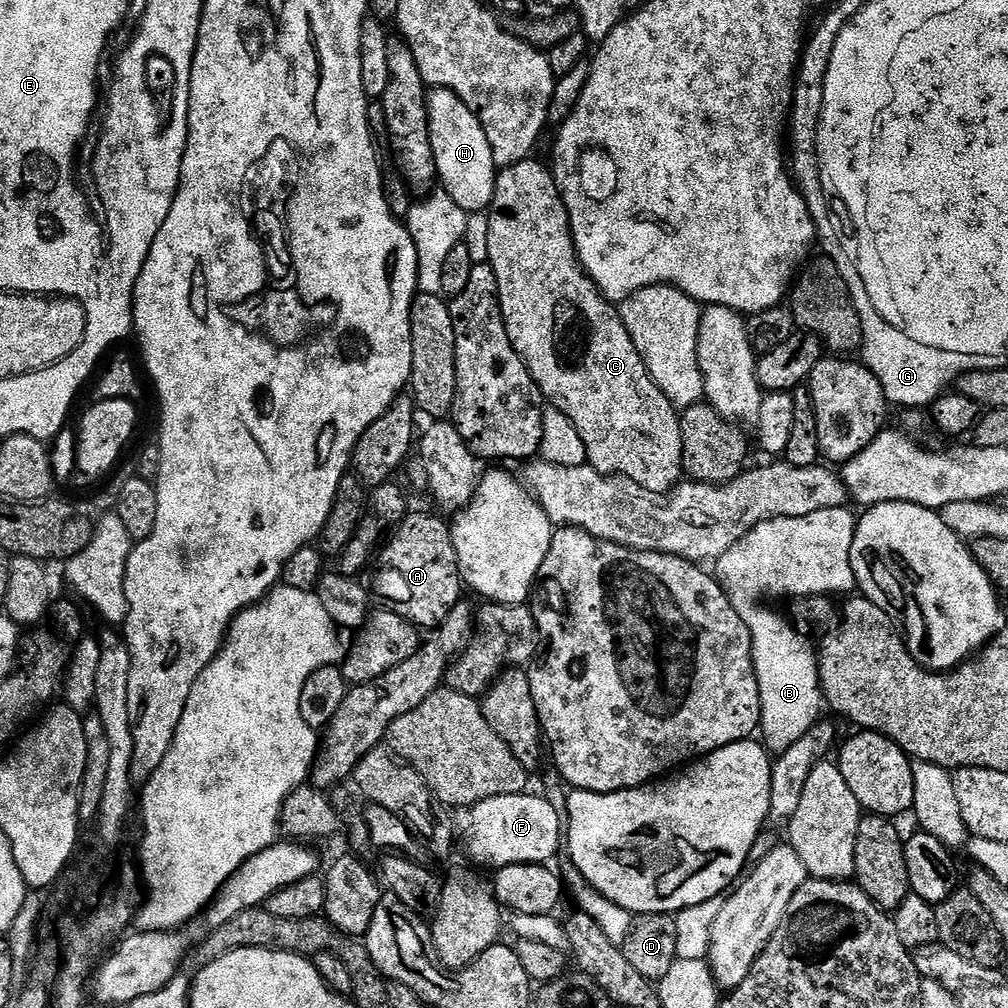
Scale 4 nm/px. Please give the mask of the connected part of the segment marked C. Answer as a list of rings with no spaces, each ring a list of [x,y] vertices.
[[[529,158],[512,164],[508,168],[499,169],[496,185],[493,187],[491,207],[487,209],[486,216],[488,216],[488,256],[486,256],[486,260],[487,263],[491,264],[494,270],[494,278],[498,282],[500,313],[504,319],[506,334],[510,338],[514,350],[530,370],[541,397],[551,407],[557,408],[562,414],[566,414],[566,418],[570,418],[574,430],[586,446],[587,463],[591,468],[598,470],[603,476],[619,476],[626,480],[633,480],[635,484],[651,492],[671,492],[677,484],[681,483],[680,463],[685,463],[686,460],[681,417],[678,415],[677,409],[672,407],[671,402],[662,394],[662,390],[649,376],[648,367],[644,365],[644,359],[638,354],[626,326],[620,321],[619,311],[596,289],[596,284],[584,273],[579,260],[576,259],[576,247],[572,242],[568,212],[564,209],[564,202],[560,198],[560,188],[556,184],[556,177],[545,165],[543,168],[536,161],[536,158]]]

